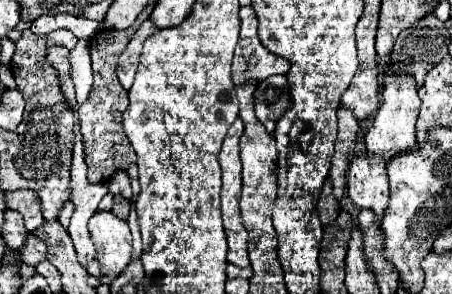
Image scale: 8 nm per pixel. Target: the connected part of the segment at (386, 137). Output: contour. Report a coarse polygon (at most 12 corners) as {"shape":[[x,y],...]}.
{"shape":[[384,69],[382,105],[366,133],[390,161],[416,143],[420,99],[408,73]]}

